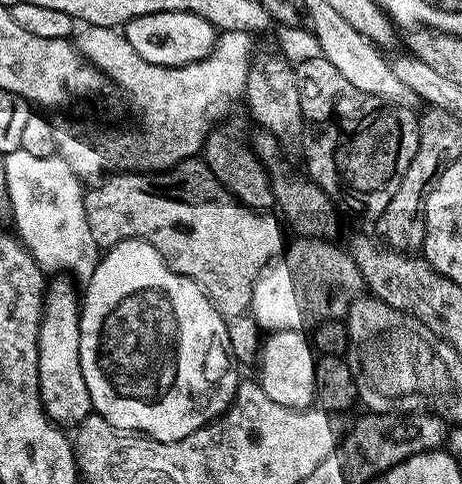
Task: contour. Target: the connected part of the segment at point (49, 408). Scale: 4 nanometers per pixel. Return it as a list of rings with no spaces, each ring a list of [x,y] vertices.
[[[64,274],[53,277],[45,287],[44,294],[44,317],[40,320],[40,329],[38,330],[38,382],[40,383],[40,397],[42,398],[42,406],[46,410],[46,414],[65,430],[72,430],[79,426],[88,416],[93,415],[92,399],[90,398],[90,390],[86,390],[86,378],[82,378],[82,358],[80,357],[80,306],[82,303],[79,291],[75,290],[75,283]]]

